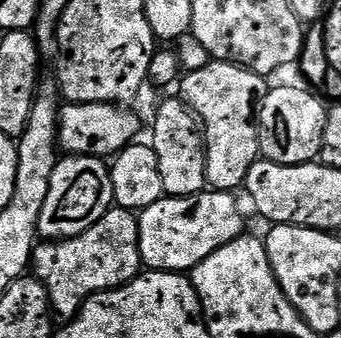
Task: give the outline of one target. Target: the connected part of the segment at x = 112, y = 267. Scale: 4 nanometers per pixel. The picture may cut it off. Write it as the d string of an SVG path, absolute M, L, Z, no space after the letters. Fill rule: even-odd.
M112 207L95 226L70 240L41 242L33 249L31 272L47 290L56 319L68 322L81 311L92 296L122 288L142 275L139 254L138 217L126 208Z

